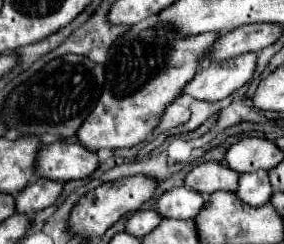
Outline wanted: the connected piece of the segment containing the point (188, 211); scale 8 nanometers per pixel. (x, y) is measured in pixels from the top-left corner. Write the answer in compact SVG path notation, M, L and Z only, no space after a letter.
M177 187L163 193L155 205L155 209L163 217L171 219L195 219L197 213L203 209L205 197L193 189Z

